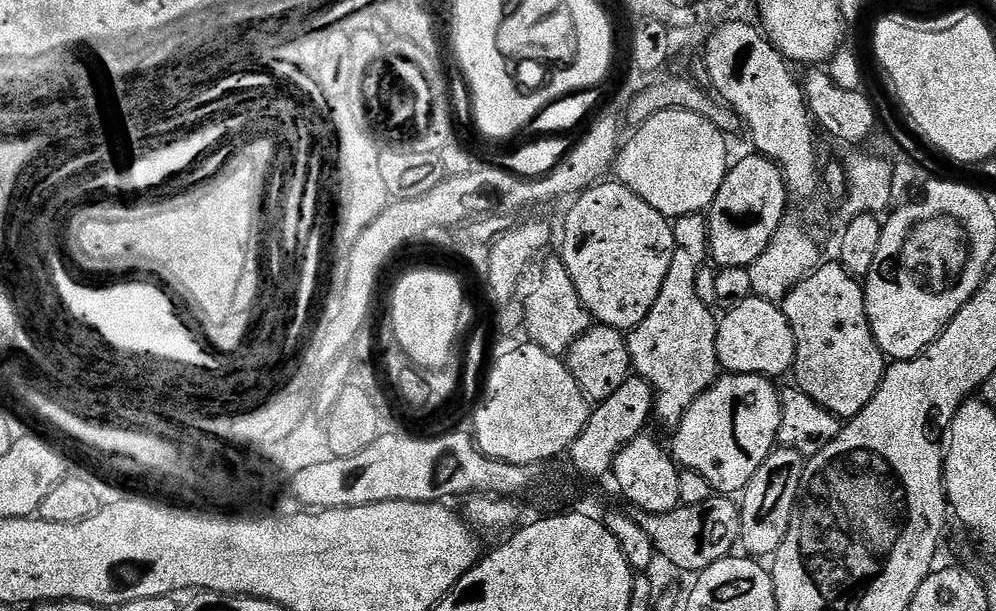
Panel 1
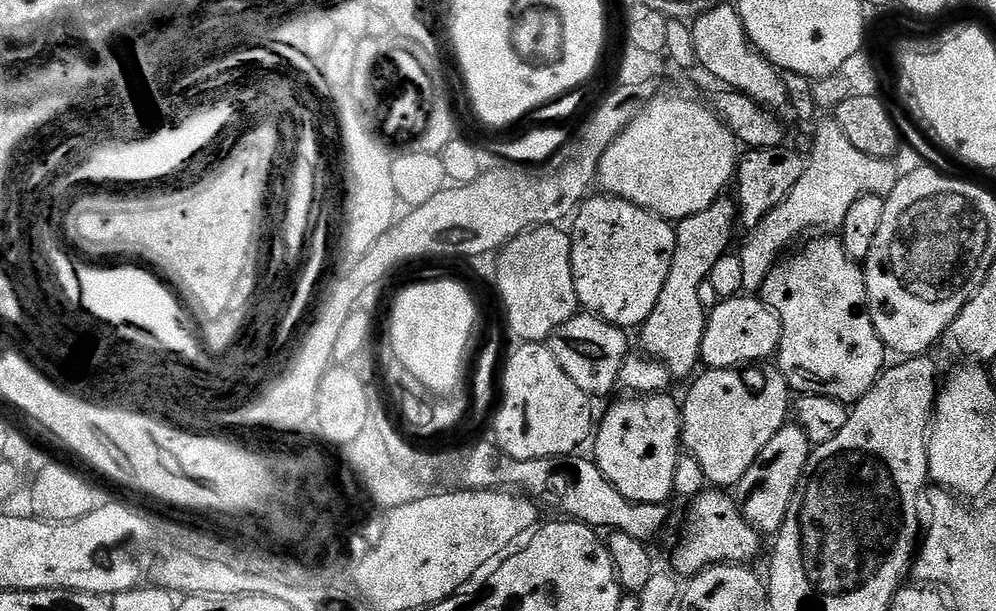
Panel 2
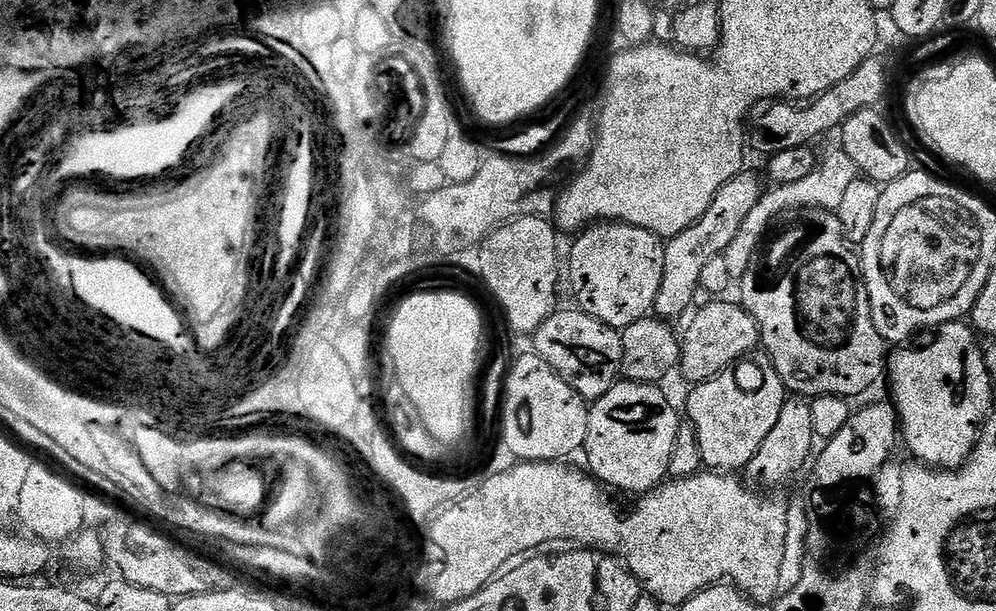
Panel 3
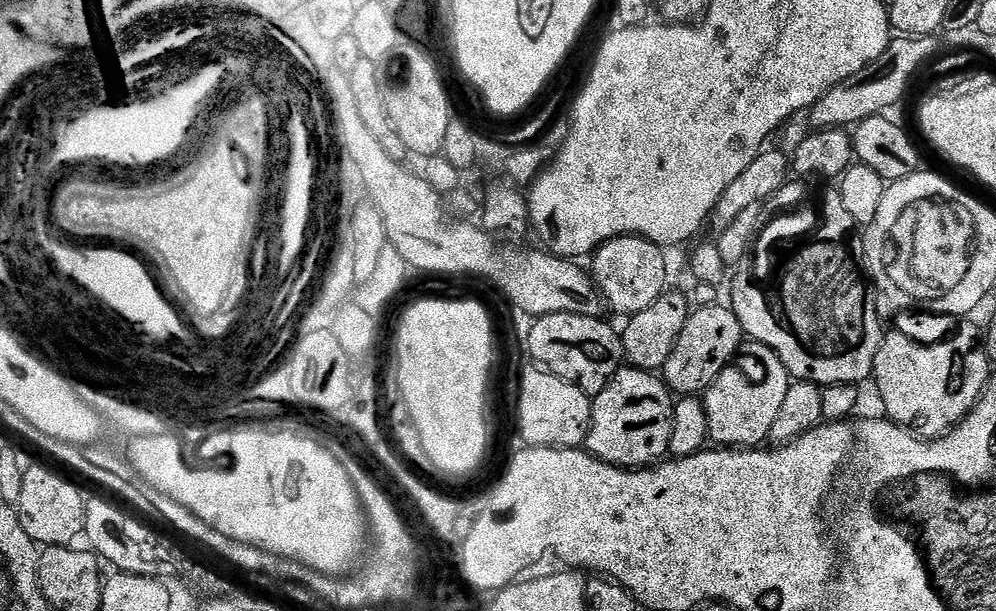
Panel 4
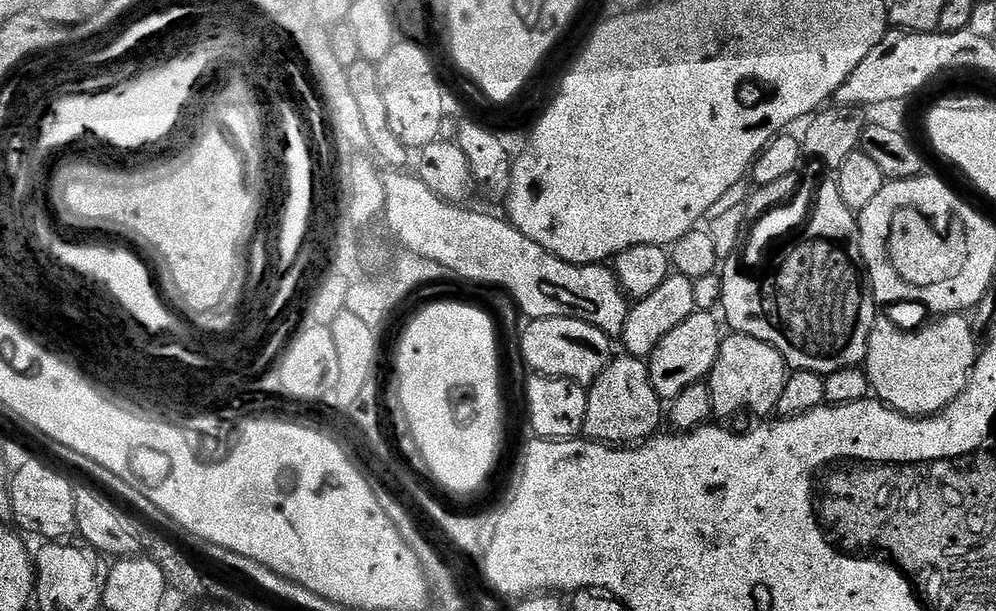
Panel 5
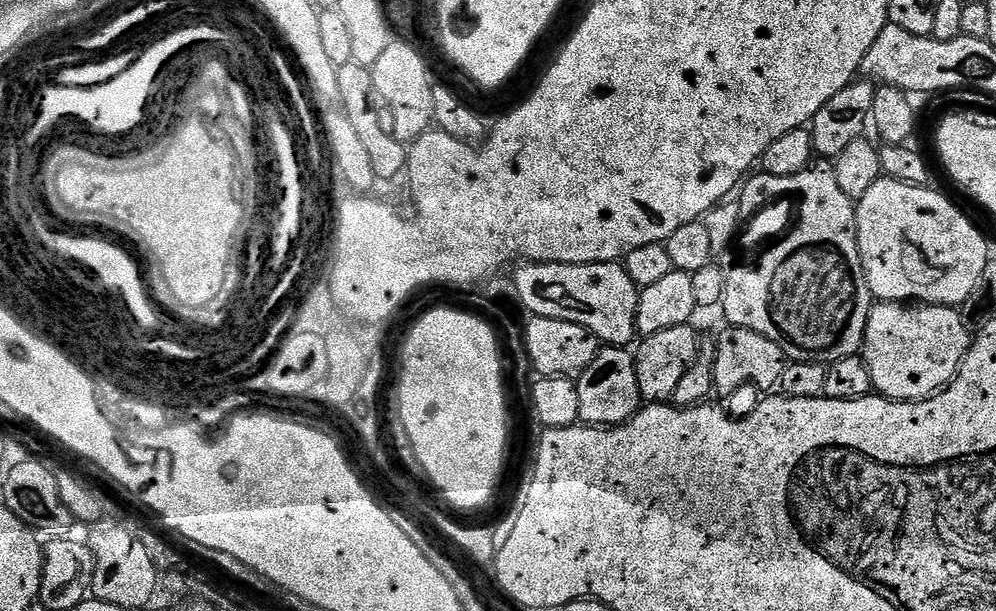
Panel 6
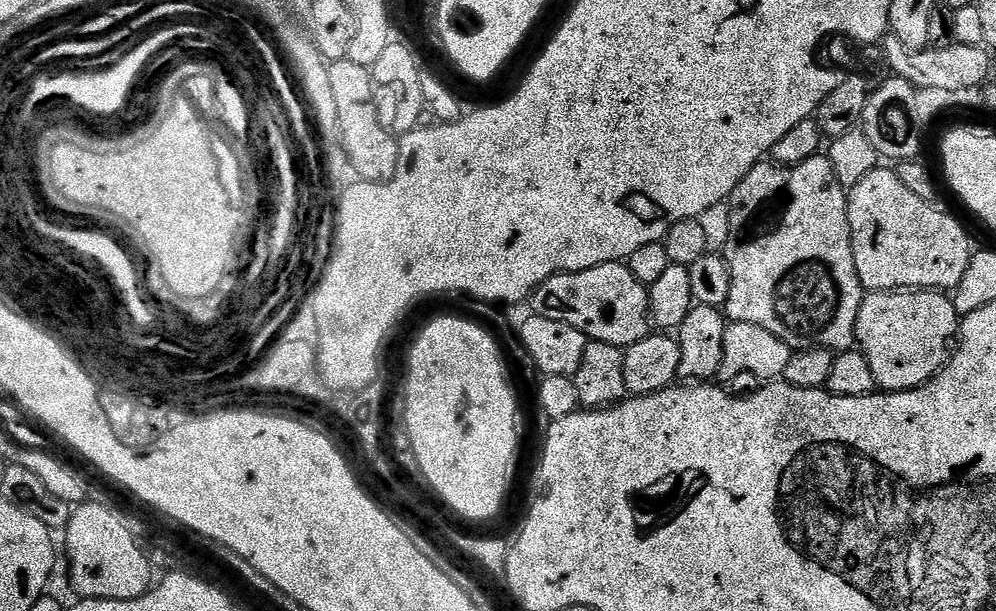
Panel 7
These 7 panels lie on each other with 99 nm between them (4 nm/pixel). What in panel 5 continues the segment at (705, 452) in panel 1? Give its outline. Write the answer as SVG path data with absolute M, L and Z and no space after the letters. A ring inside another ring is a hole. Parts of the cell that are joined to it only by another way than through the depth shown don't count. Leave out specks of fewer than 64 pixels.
M741 332L725 335L720 341L718 362L714 362L707 385L712 395L712 410L717 417L736 416L739 412L753 412L756 418L768 418L776 412L778 398L790 375L784 355L758 338L750 338Z

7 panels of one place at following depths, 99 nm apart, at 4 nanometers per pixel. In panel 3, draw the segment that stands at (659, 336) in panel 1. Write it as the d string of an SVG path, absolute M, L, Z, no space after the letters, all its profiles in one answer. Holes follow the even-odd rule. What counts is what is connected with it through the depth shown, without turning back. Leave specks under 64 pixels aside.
M741 170L737 176L730 178L730 182L726 182L726 186L722 186L722 190L714 194L714 202L710 202L706 214L702 214L698 222L694 222L665 243L666 266L654 309L657 317L673 318L672 316L680 316L692 308L694 290L701 288L702 270L706 270L706 265L713 258L724 255L730 242L734 242L742 222L746 222L750 210L758 206L758 202L765 194L766 184L763 179L760 181L754 173L748 171Z

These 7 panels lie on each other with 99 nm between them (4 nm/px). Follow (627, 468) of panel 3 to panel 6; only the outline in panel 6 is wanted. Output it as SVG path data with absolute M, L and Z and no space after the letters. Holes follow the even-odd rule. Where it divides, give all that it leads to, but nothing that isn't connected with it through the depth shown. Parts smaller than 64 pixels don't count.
M604 346L600 353L586 366L586 370L576 380L578 390L579 423L597 428L614 428L625 424L633 414L640 411L642 401L638 390L636 357L627 347Z

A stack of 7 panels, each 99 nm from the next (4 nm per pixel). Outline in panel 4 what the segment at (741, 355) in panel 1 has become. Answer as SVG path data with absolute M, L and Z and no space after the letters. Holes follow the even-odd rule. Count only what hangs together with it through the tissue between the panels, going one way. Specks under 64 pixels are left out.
M717 302L705 308L697 307L689 315L686 326L682 326L682 334L678 334L678 342L674 342L674 350L670 350L670 358L666 358L666 366L662 370L662 379L673 393L694 396L707 392L709 386L718 378L718 374L722 374L722 370L735 361L732 359L735 358L740 343L741 348L745 343L746 337L738 318L732 313L731 307L724 305L723 308L722 304Z

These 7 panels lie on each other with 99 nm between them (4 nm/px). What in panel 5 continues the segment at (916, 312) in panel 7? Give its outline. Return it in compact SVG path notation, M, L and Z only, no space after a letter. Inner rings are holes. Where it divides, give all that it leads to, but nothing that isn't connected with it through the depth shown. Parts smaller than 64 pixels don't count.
M944 314L933 319L936 320L933 324L928 324L917 332L907 332L892 320L876 319L870 330L870 346L862 365L868 376L868 387L874 393L875 399L895 412L917 418L943 412L946 406L950 406L950 402L957 400L962 390L966 390L978 355L976 336L972 333L972 324L968 318L964 314Z

